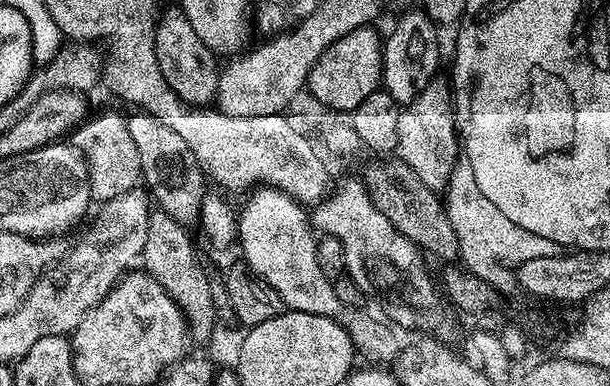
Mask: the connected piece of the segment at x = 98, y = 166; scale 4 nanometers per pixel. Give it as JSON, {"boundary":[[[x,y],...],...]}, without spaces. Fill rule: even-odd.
{"boundary":[[[102,113],[89,116],[70,135],[70,143],[83,154],[89,171],[89,189],[122,189],[124,194],[143,182],[140,150],[126,133],[123,114]]]}

